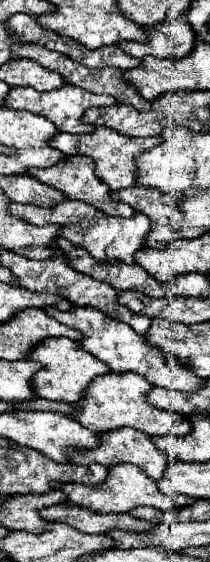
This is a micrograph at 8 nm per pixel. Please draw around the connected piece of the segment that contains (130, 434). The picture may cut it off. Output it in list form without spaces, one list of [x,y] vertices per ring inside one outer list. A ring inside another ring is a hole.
[[[116,429],[116,431],[108,431],[104,435],[100,435],[104,441],[100,445],[100,449],[90,449],[84,453],[70,453],[72,463],[76,465],[90,465],[90,463],[100,463],[106,467],[118,465],[118,463],[132,463],[138,465],[142,471],[146,471],[146,475],[150,475],[152,479],[160,481],[160,477],[164,477],[164,473],[168,471],[168,465],[174,461],[172,457],[168,457],[168,453],[162,453],[162,449],[158,449],[152,441],[152,437],[136,431],[136,429]]]

